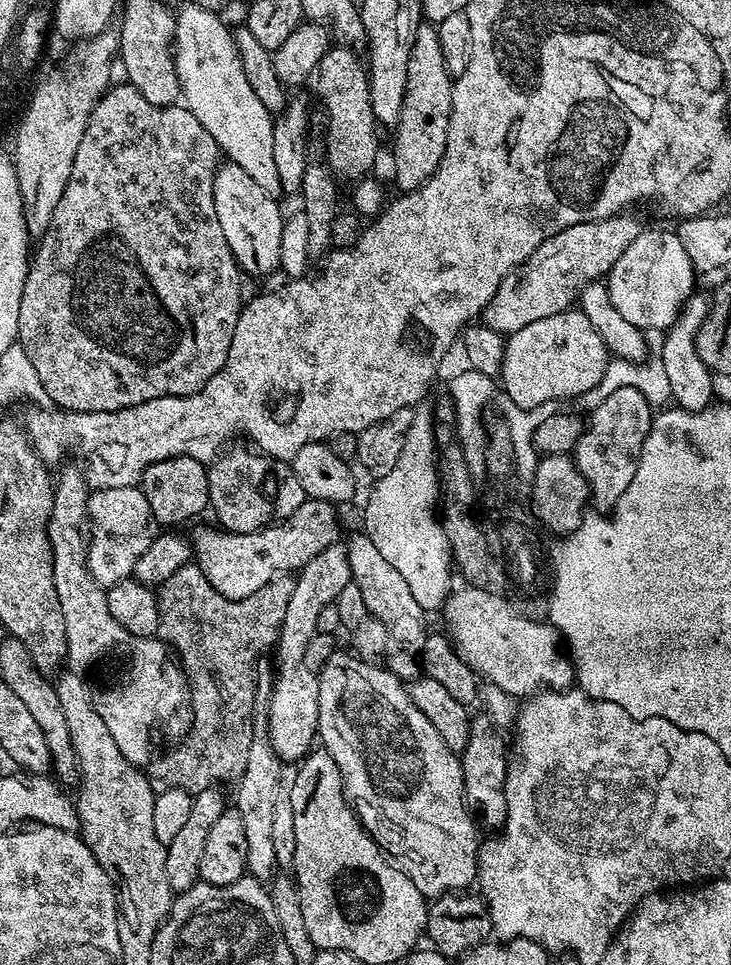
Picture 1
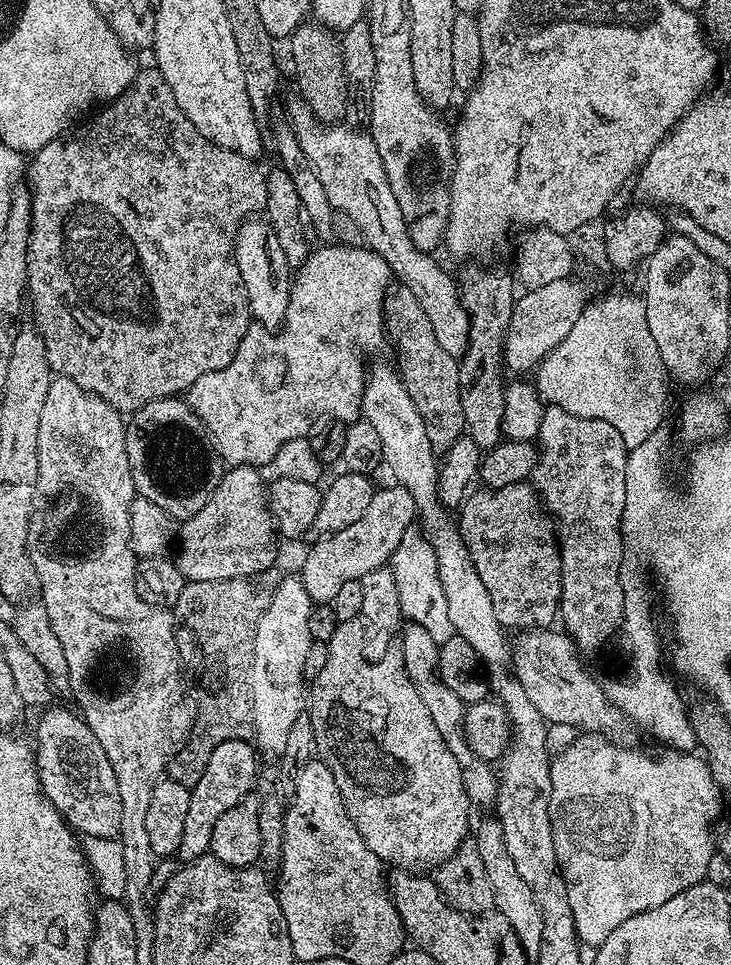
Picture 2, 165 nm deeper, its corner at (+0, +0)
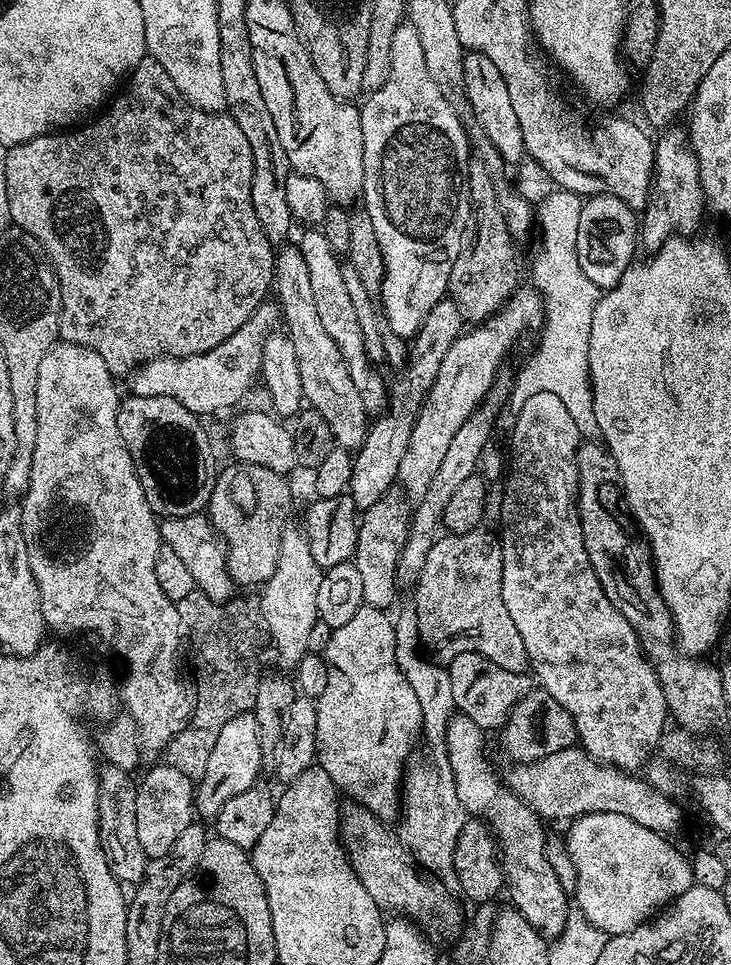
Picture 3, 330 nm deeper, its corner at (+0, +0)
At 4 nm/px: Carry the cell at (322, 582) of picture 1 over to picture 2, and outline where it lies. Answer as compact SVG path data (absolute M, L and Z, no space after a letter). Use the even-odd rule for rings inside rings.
M377 487L370 498L370 507L366 509L358 522L346 526L346 530L325 535L304 556L304 565L298 569L302 586L310 594L313 605L331 604L334 594L346 582L362 579L370 570L385 567L395 557L398 546L409 535L408 527L418 520L416 503L405 488Z

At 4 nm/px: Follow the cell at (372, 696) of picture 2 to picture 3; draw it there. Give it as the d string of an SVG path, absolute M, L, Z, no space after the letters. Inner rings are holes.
M363 604L358 610L358 614L354 614L354 618L350 618L350 622L345 622L342 626L333 628L330 642L322 654L328 662L326 690L322 690L322 694L315 701L317 708L315 759L318 761L318 766L322 770L326 770L326 774L330 774L330 778L335 782L337 789L345 797L348 795L347 799L349 801L366 806L366 810L373 812L379 820L392 822L397 819L398 813L402 808L402 781L406 775L404 763L407 762L408 755L411 754L416 740L418 744L418 741L421 739L424 723L422 722L422 706L418 706L418 698L415 697L414 690L410 690L410 682L406 682L406 678L400 673L400 667L396 661L396 626L393 617L388 615L389 613L383 608L375 608L369 604Z

